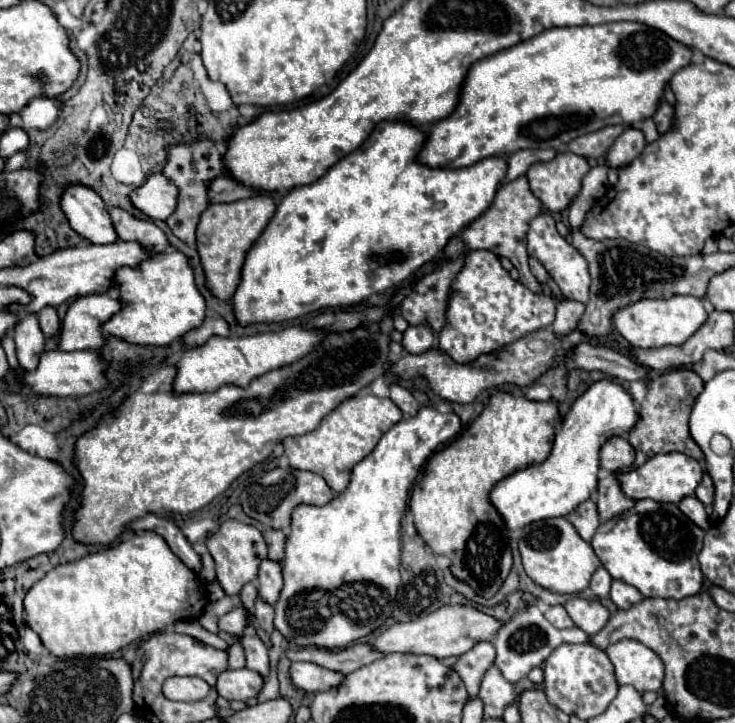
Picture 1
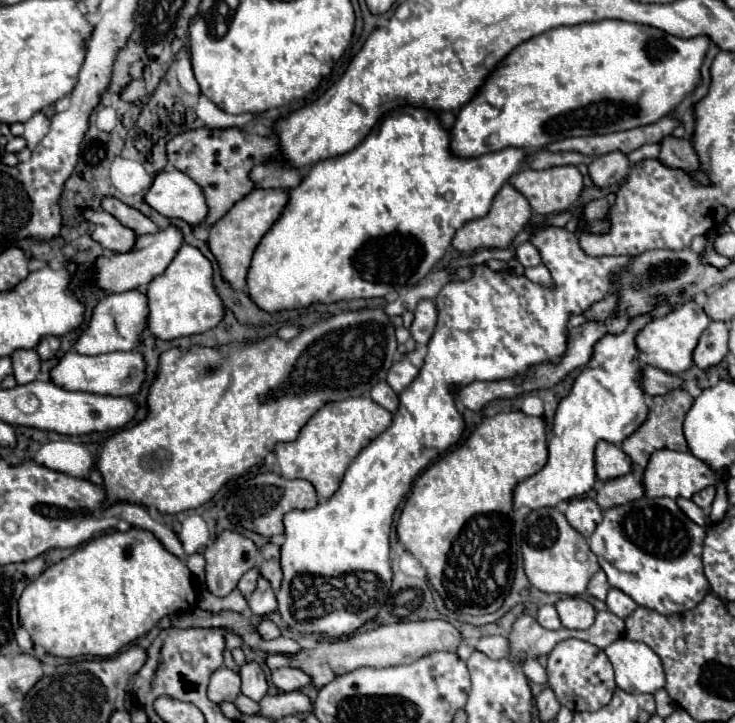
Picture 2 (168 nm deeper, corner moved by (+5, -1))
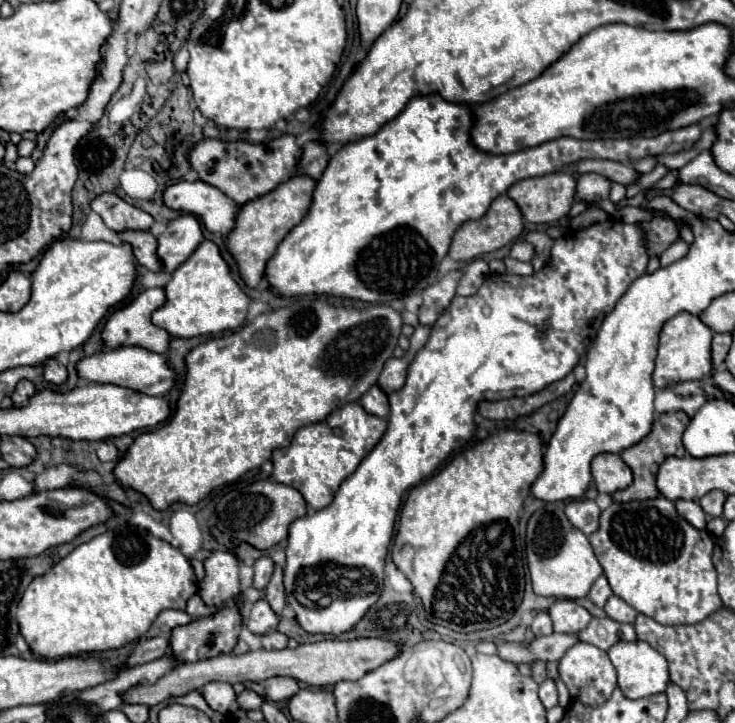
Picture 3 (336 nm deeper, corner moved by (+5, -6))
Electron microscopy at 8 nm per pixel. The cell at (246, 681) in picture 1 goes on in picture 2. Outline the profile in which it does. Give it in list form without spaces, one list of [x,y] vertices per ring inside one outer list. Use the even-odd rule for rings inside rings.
[[[219,668],[213,672],[209,682],[209,698],[217,704],[233,702],[241,692],[241,678],[229,668]]]

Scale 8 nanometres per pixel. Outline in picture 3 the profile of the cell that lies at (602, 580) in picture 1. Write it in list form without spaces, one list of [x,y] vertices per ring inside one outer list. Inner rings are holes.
[[[601,575],[601,577],[593,583],[593,587],[591,587],[591,591],[589,591],[589,599],[591,599],[597,607],[603,607],[605,601],[607,601],[611,595],[613,595],[613,591],[611,591],[611,587],[609,587],[609,581],[607,581],[605,575]]]

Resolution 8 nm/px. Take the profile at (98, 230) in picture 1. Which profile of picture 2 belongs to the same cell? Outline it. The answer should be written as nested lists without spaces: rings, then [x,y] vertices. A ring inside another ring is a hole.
[[[83,210],[83,216],[87,218],[87,222],[95,224],[93,230],[93,238],[103,246],[109,248],[113,252],[131,252],[135,248],[135,240],[137,234],[123,226],[117,218],[113,218],[107,212],[95,212],[95,210]]]

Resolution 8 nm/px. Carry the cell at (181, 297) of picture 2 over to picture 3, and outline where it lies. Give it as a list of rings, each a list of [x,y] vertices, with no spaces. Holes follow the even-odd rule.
[[[203,241],[191,257],[173,271],[165,285],[165,295],[165,305],[153,313],[153,323],[169,331],[171,337],[181,339],[237,329],[245,321],[251,303],[251,299],[233,281],[227,263],[219,255],[219,247],[211,241]]]

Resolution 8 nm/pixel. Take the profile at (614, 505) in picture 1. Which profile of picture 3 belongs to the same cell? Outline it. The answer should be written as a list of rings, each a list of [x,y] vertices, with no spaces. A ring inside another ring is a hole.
[[[671,411],[671,413],[663,413],[663,415],[657,415],[655,423],[653,423],[653,429],[651,433],[641,439],[637,445],[621,451],[621,459],[631,467],[633,471],[633,483],[627,487],[627,489],[621,489],[621,491],[615,491],[611,497],[615,503],[627,503],[627,501],[643,501],[643,499],[655,499],[659,495],[657,487],[655,487],[655,475],[657,475],[657,469],[659,465],[663,463],[665,457],[669,455],[677,455],[677,457],[683,457],[685,455],[685,447],[683,447],[683,431],[687,429],[689,425],[689,415],[685,411]]]

